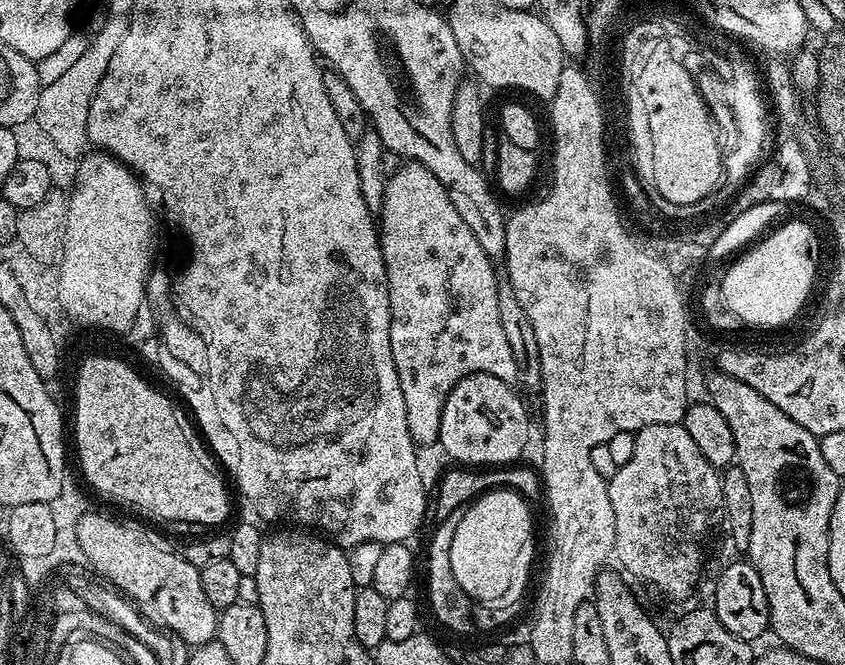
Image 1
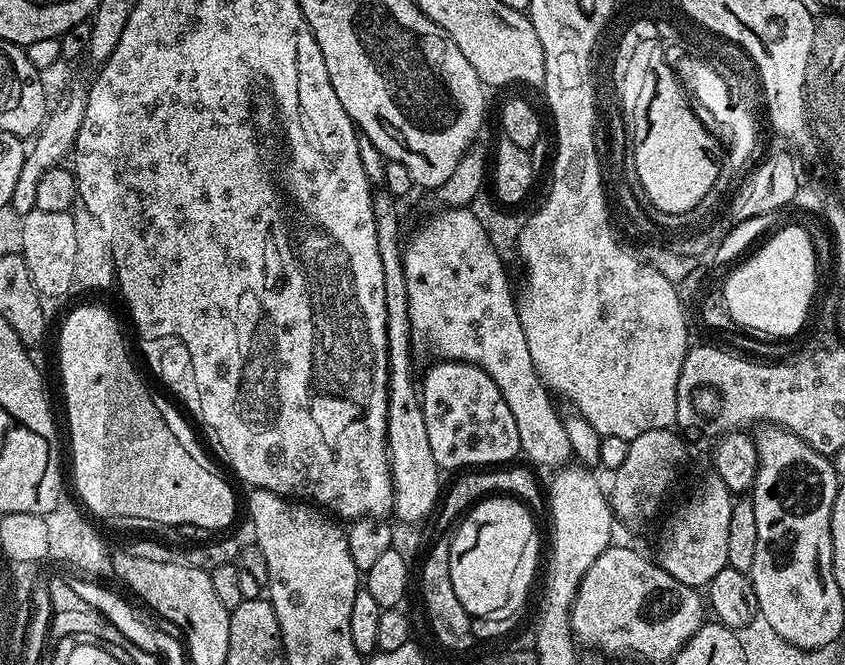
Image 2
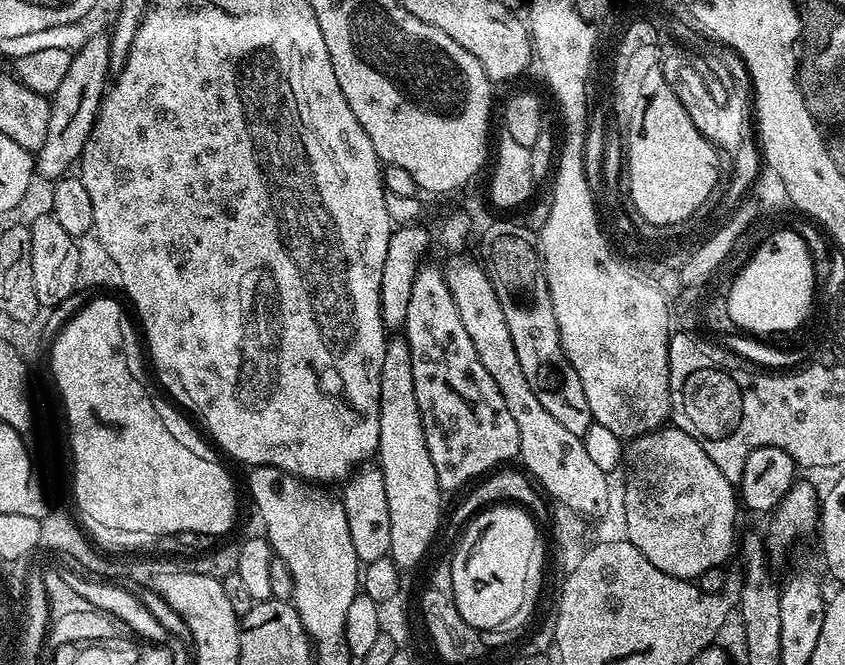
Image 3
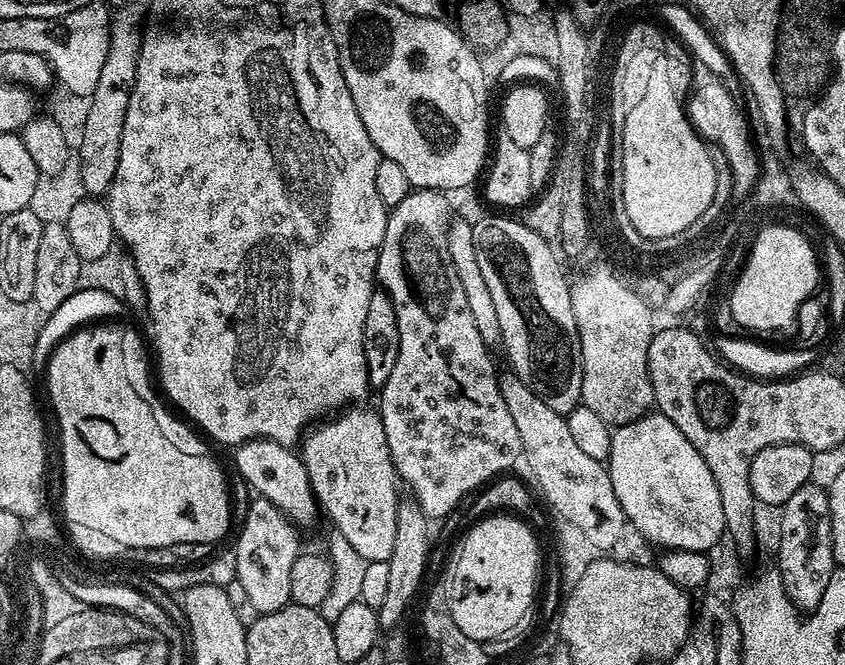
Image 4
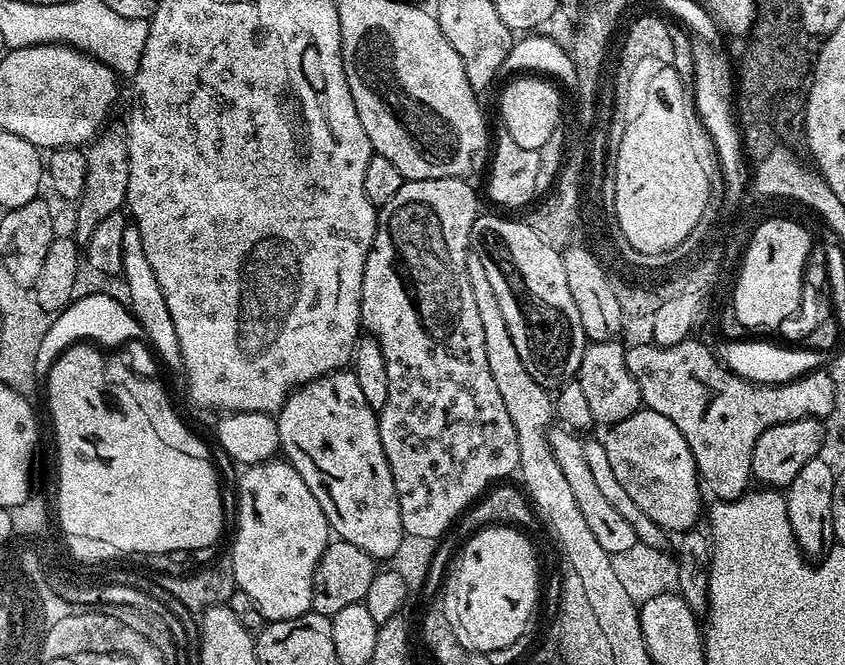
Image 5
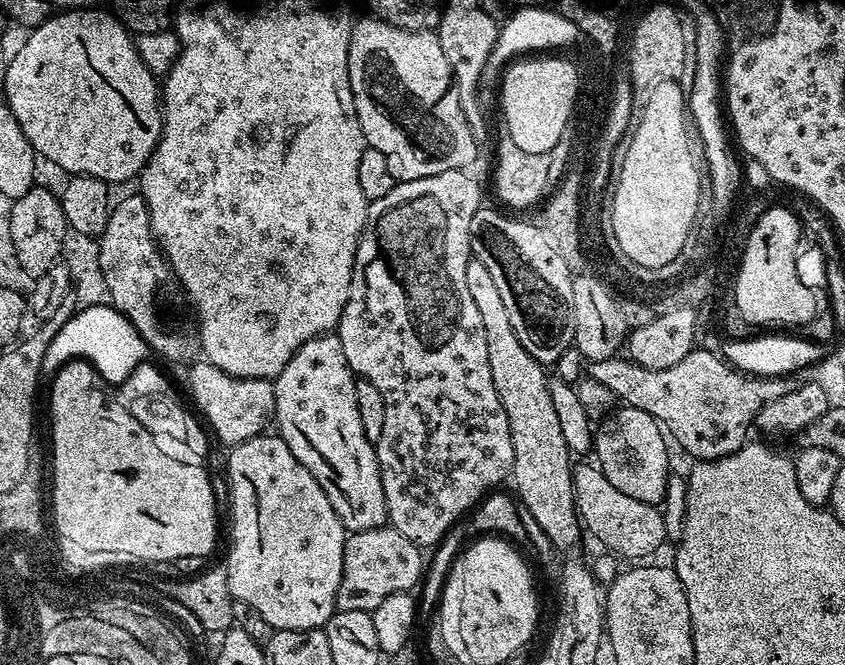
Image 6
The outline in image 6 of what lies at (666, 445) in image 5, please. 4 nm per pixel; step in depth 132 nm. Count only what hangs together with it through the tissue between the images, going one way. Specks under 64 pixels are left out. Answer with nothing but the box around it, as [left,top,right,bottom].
[595,406,670,505]

